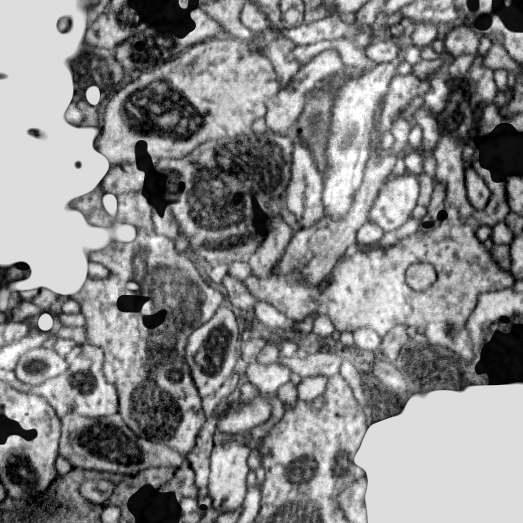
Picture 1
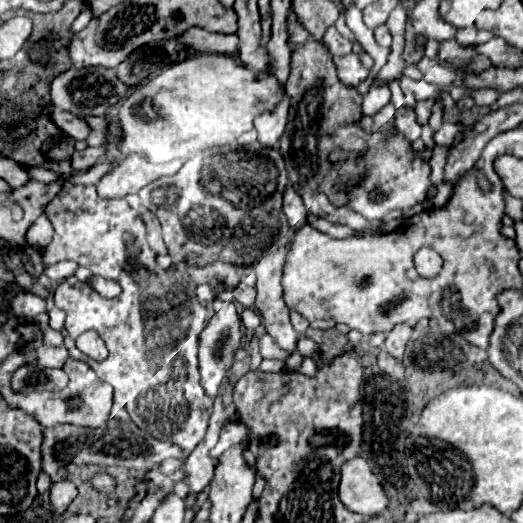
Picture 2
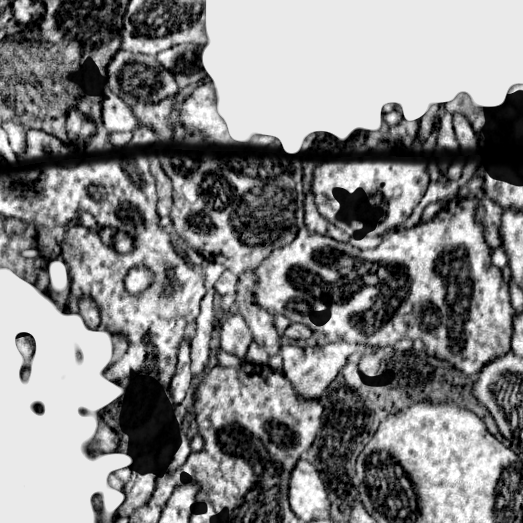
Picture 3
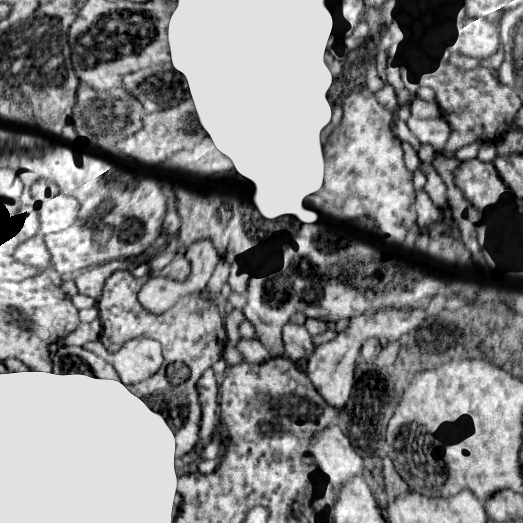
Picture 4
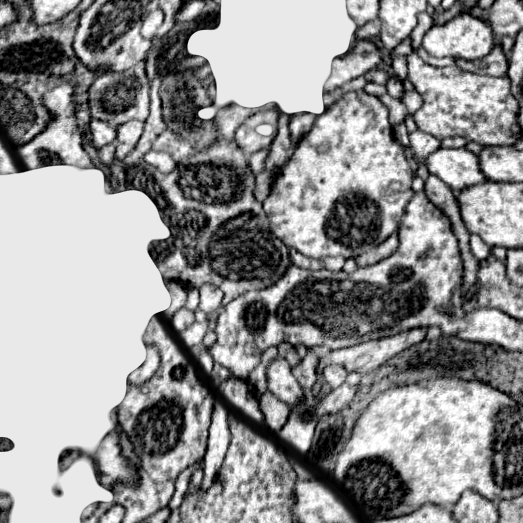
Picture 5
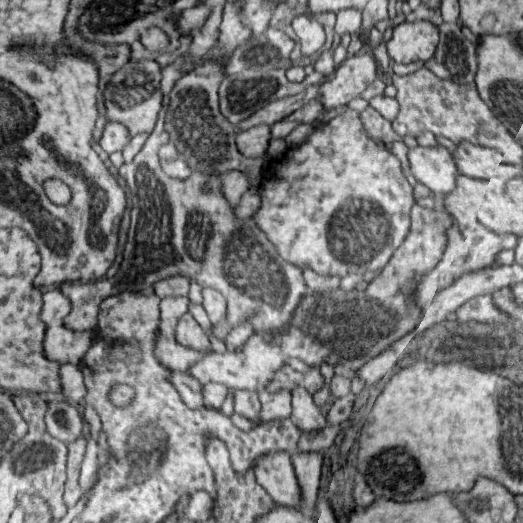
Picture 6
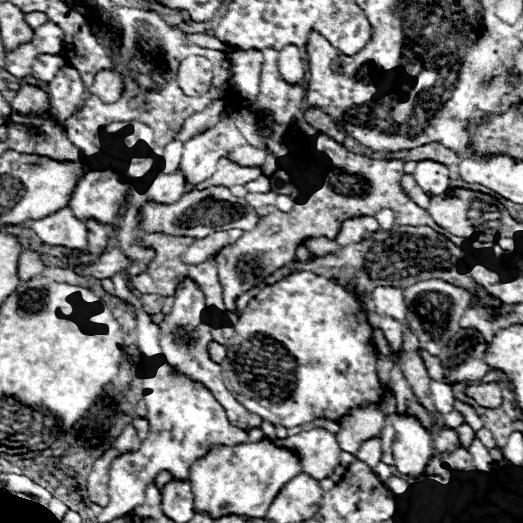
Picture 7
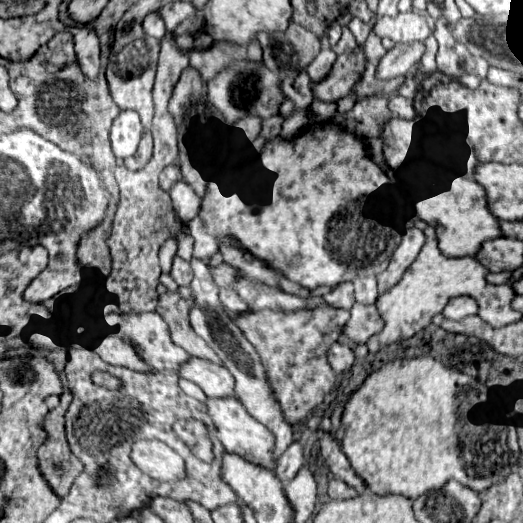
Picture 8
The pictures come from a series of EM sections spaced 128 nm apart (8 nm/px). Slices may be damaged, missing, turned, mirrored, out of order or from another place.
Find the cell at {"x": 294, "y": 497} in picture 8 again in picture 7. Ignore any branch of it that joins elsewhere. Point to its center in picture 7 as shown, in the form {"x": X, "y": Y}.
{"x": 62, "y": 229}

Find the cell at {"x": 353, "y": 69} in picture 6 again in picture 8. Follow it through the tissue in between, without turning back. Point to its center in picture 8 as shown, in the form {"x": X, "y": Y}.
{"x": 398, "y": 62}

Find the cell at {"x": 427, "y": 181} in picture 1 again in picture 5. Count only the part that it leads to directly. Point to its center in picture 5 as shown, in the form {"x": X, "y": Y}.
{"x": 462, "y": 104}

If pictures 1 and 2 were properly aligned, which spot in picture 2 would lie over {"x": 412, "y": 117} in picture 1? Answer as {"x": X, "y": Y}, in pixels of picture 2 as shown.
{"x": 420, "y": 107}

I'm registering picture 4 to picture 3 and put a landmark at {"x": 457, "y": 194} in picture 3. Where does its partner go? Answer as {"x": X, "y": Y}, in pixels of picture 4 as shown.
{"x": 453, "y": 208}

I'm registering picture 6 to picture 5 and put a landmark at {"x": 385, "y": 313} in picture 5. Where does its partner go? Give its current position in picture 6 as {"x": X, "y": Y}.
{"x": 389, "y": 326}

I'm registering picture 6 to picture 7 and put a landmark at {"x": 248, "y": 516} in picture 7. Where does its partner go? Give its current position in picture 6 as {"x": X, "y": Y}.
{"x": 509, "y": 172}

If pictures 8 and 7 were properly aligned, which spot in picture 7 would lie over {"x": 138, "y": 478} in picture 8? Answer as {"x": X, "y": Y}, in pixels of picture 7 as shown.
{"x": 99, "y": 55}

